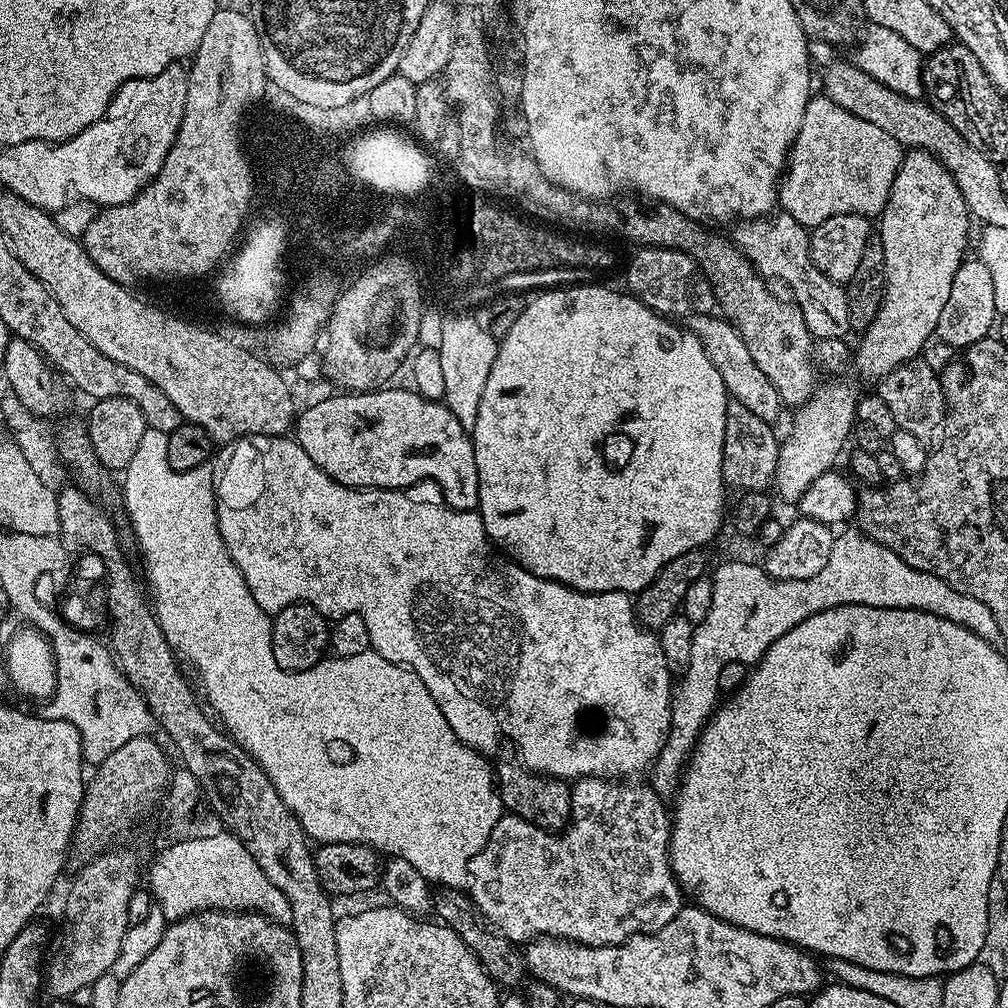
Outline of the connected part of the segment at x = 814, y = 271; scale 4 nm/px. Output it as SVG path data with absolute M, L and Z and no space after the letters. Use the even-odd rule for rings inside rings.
M783 210L762 216L759 220L741 220L733 228L736 229L730 232L732 243L743 250L745 258L757 272L767 273L773 281L776 279L778 283L788 287L787 295L796 307L802 310L802 318L806 318L806 326L817 341L849 335L848 293L845 285L836 284L830 278L826 278L822 270L818 270L810 251L812 238L809 229L790 218L790 214ZM768 252L776 253L768 260Z

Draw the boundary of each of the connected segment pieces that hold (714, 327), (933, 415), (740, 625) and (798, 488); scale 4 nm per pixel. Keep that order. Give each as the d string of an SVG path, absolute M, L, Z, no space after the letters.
M716 314L691 317L687 321L686 327L702 342L702 346L706 350L706 358L710 358L710 362L714 362L714 370L718 370L718 374L722 374L722 382L726 386L729 397L742 402L742 406L746 406L746 410L753 411L764 421L773 423L774 418L782 411L780 395L777 394L774 384L770 382L766 374L758 369L754 358L750 358L750 350L746 350L746 342L742 342L736 327Z
M923 362L900 364L890 374L878 381L878 395L894 416L899 431L914 434L925 449L936 448L944 437L944 423L948 417L948 406L940 385L940 372Z
M859 530L844 532L835 537L830 550L830 559L826 566L814 574L814 578L805 580L773 580L759 563L747 564L744 560L728 560L716 573L711 573L710 579L714 586L714 602L710 602L710 614L701 624L694 628L694 646L690 650L690 666L682 674L684 680L675 685L674 699L672 701L672 725L668 727L668 739L662 746L662 750L656 755L654 761L654 773L656 777L650 780L653 790L661 798L675 797L676 789L680 787L680 778L687 765L688 758L696 747L696 739L708 724L708 719L718 707L718 699L721 695L719 688L719 674L728 663L744 663L754 666L764 657L766 650L782 634L794 630L798 622L818 614L822 610L830 610L847 604L861 604L862 606L878 606L879 608L913 608L919 612L929 612L935 616L946 618L966 630L981 636L983 640L999 641L1000 630L998 622L994 620L994 614L990 614L990 606L986 602L978 602L978 598L963 596L958 590L954 590L942 578L934 574L926 574L922 570L914 570L898 558L889 548L874 542L869 536Z
M821 383L812 393L811 400L795 409L796 421L792 433L783 437L778 454L774 489L784 500L799 502L807 488L824 472L833 471L836 459L853 435L853 425L858 420L858 393L848 384Z

